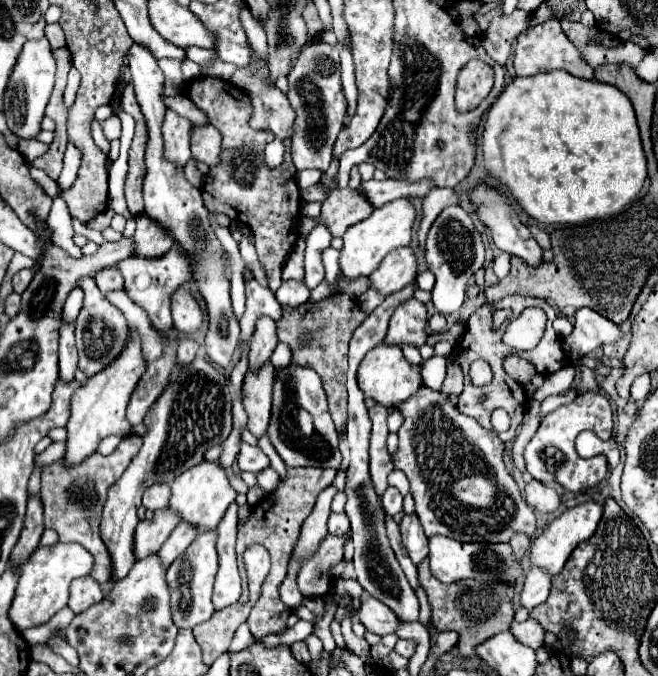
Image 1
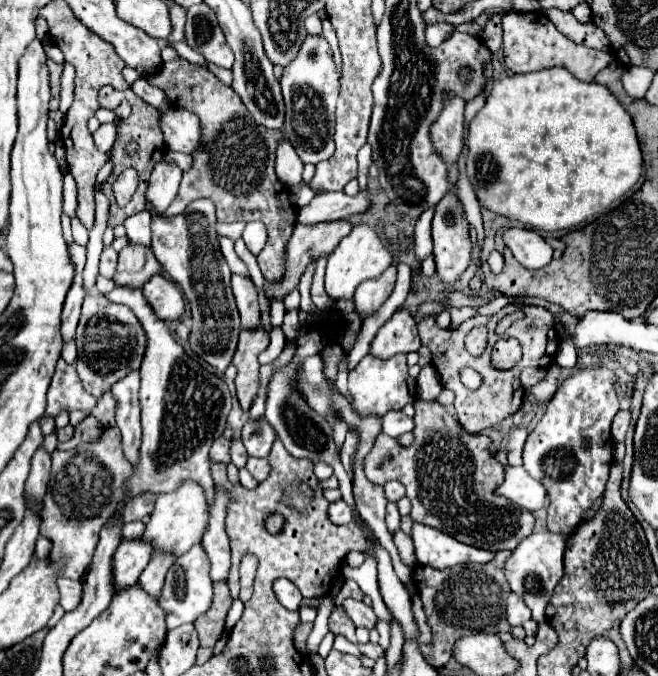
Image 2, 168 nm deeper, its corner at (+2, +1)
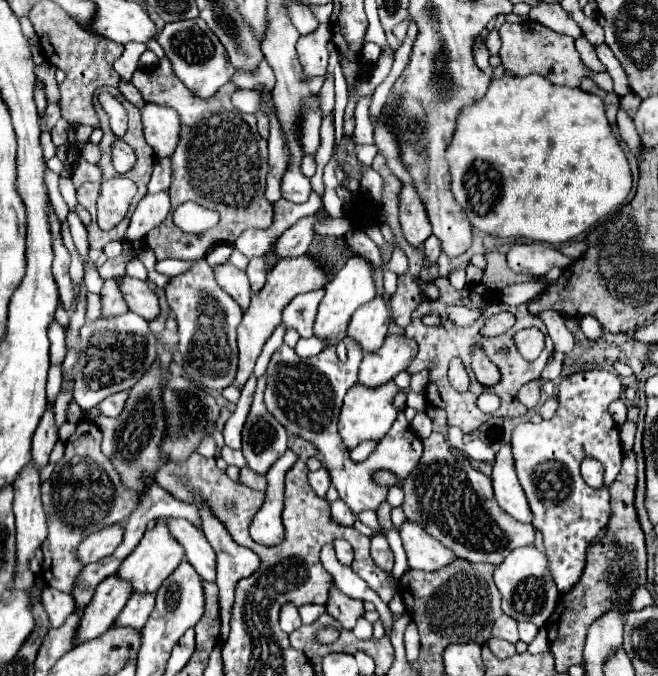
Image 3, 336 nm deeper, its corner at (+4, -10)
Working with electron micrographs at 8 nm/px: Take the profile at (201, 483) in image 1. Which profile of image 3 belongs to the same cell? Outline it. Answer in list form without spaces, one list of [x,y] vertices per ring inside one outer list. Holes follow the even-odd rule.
[[[156,523],[156,527],[146,531],[142,541],[136,545],[136,549],[122,561],[116,575],[118,579],[124,579],[132,585],[132,593],[154,593],[158,591],[160,583],[178,567],[182,557],[184,557],[184,547],[180,547],[176,539],[172,539],[164,523]]]

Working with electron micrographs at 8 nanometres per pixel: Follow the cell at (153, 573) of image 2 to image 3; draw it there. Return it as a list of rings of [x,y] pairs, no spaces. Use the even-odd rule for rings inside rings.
[[[140,593],[132,595],[126,603],[126,607],[120,611],[120,615],[114,619],[116,627],[132,627],[132,629],[142,629],[144,623],[148,621],[148,615],[152,613],[154,607],[154,593]]]

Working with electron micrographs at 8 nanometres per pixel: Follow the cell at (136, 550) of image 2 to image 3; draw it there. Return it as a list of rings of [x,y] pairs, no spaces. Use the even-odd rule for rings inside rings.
[[[116,575],[104,579],[92,597],[92,603],[80,617],[80,629],[76,629],[76,645],[86,643],[88,639],[96,639],[108,631],[130,595],[130,585],[126,581],[118,579]]]

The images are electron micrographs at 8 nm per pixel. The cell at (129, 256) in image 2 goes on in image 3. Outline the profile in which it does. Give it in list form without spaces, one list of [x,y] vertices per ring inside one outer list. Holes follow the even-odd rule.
[[[108,279],[104,281],[104,287],[100,291],[100,299],[102,299],[102,313],[100,317],[116,317],[128,311],[128,305],[122,299],[120,293],[120,281],[118,279]]]

